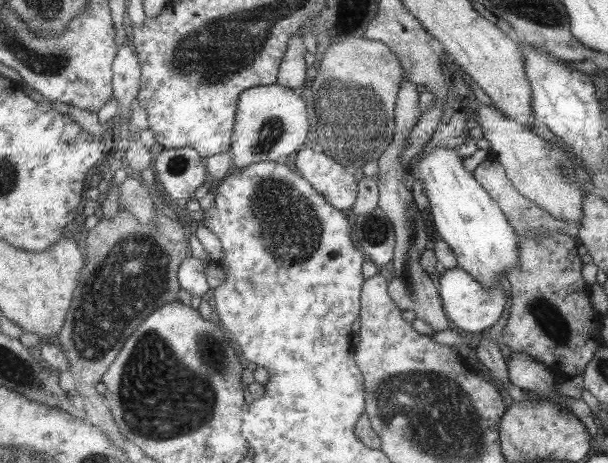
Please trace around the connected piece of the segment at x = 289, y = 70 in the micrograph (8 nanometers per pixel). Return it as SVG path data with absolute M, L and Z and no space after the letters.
M306 21L300 25L298 31L294 31L294 34L290 35L288 39L288 47L282 57L280 67L278 67L277 77L275 83L282 85L284 88L295 89L304 82L306 74L304 74L304 68L307 68L304 64L304 53L306 49L302 43L302 34L310 31L313 21Z

